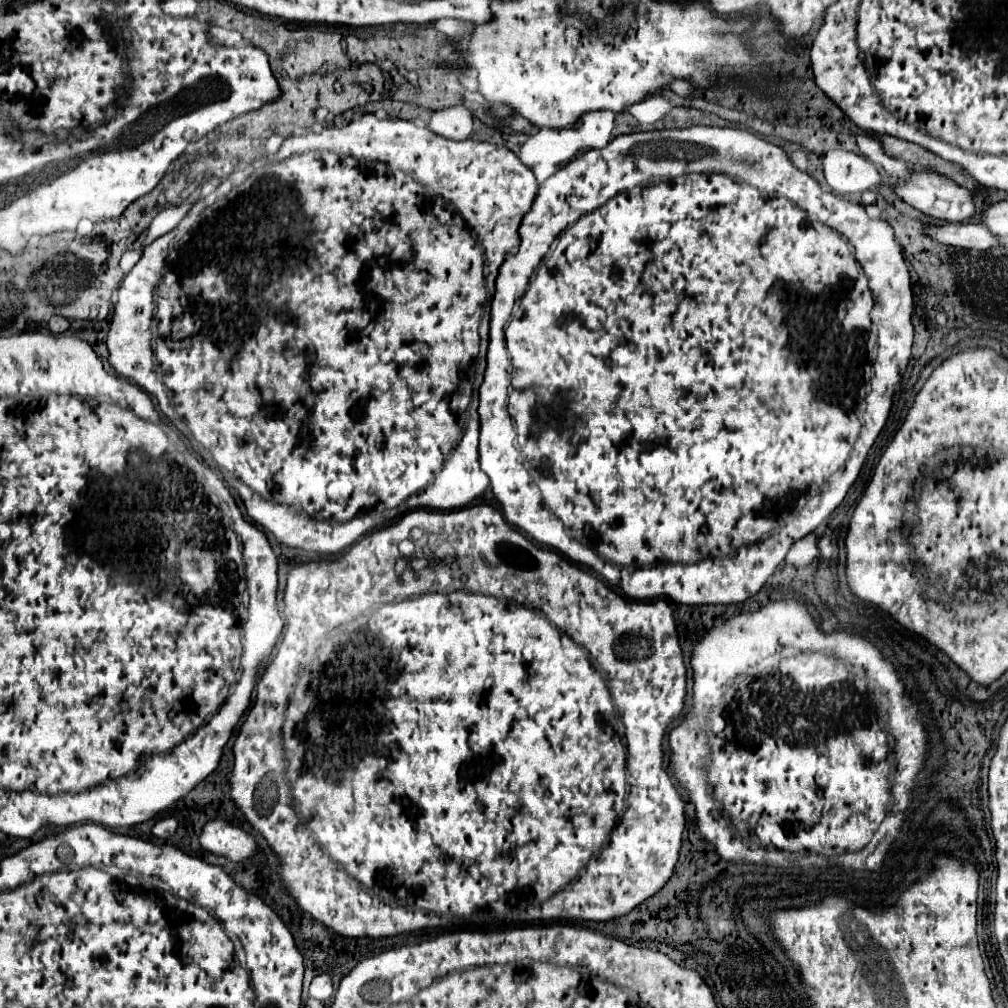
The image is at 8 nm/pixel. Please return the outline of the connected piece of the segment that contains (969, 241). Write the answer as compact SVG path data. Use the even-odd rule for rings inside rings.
M944 224L944 226L930 226L924 228L932 240L940 240L940 244L960 246L960 248L974 248L974 250L988 250L996 246L996 236L980 224Z

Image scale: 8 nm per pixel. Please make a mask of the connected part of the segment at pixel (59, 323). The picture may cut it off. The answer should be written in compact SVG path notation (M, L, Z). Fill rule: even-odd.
M52 316L50 322L48 322L48 326L50 326L50 330L54 334L64 334L70 328L70 322L66 318L62 318L62 316Z

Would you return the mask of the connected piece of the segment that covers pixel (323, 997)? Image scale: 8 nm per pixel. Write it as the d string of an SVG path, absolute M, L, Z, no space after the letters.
M320 974L312 980L310 984L310 996L320 1000L320 1002L326 1002L330 996L332 996L332 980L328 974Z

